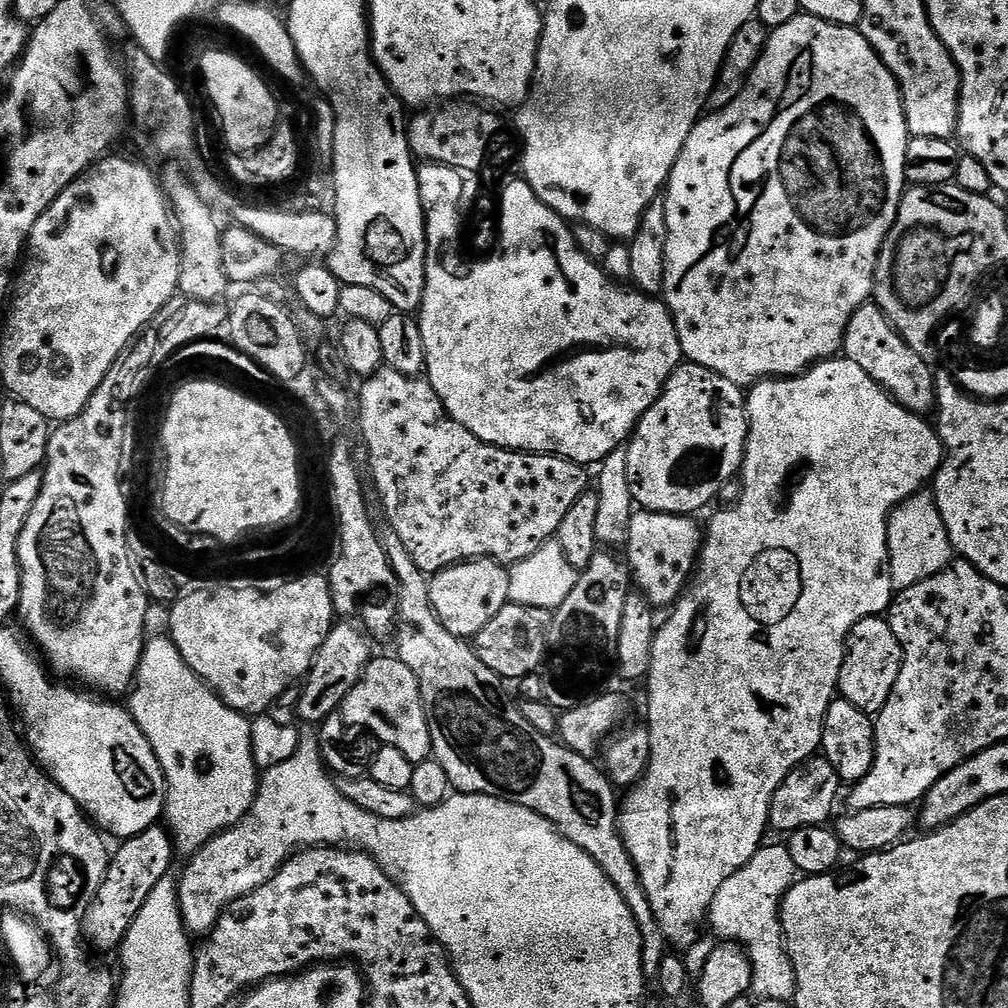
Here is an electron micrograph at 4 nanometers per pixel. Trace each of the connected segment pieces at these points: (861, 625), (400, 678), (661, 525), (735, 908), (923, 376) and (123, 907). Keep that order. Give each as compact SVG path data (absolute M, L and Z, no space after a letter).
M884 616L859 620L850 630L848 641L844 643L844 655L841 656L840 668L836 671L839 695L858 706L858 710L879 714L894 690L894 682L898 682L903 658L898 638Z
M395 655L373 658L364 669L362 678L350 690L342 705L345 725L365 728L377 736L380 744L402 750L412 764L421 764L432 756L430 726L426 722L426 710L422 706L422 694L414 670Z
M633 511L626 545L626 567L635 591L652 606L675 604L694 570L694 559L701 546L702 528L692 520L695 519L691 515Z
M787 844L777 847L758 849L754 858L742 866L722 886L718 886L718 894L714 894L714 902L708 911L707 923L712 924L711 935L720 942L731 942L740 945L748 955L752 963L752 991L751 995L757 1001L774 999L777 1002L789 1003L796 998L796 975L794 966L788 957L788 951L784 949L784 934L780 930L780 902L790 891L798 879L798 873L794 866L794 858L790 858L790 850Z
M869 302L863 304L850 318L844 331L843 355L853 360L880 388L884 389L892 399L915 414L932 412L936 402L936 382L933 369L928 369L929 361L918 355L901 336L896 328L881 312L879 304Z
M164 826L142 830L142 834L119 841L118 847L117 852L115 849L111 853L106 878L84 915L87 943L92 943L100 952L115 953L124 943L134 918L138 918L138 910L142 910L146 898L150 898L150 890L154 890L162 878L170 875L173 871L172 859L178 856L176 846L172 843L172 833Z

